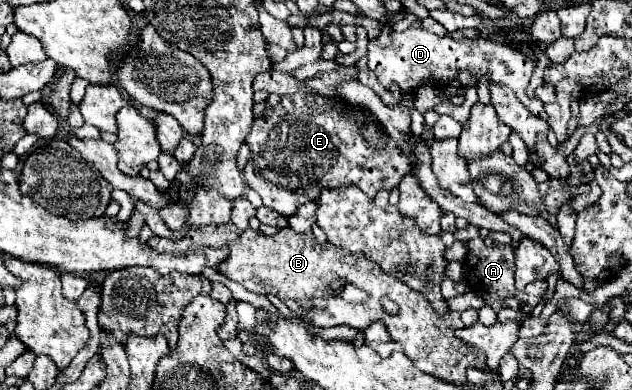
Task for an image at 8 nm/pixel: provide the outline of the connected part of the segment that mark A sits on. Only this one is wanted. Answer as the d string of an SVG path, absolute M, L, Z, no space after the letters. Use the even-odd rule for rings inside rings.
M476 237L476 239L468 241L468 247L470 247L470 253L468 253L468 257L464 261L464 269L462 269L464 281L476 295L480 295L486 301L486 305L490 305L496 313L504 307L512 307L522 313L530 313L538 305L540 297L546 291L546 281L536 281L536 283L528 285L524 291L518 291L514 287L514 251L510 245L494 243L492 247L486 247L484 239Z

